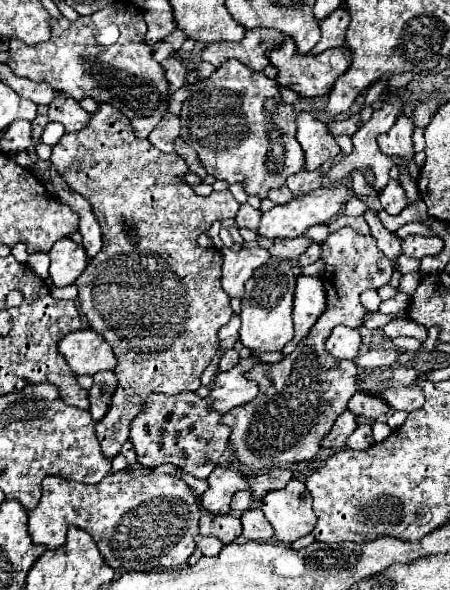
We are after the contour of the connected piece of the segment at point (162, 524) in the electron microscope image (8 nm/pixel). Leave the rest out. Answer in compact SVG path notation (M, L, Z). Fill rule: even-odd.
M119 470L93 486L79 484L61 476L49 476L43 480L43 496L37 508L29 512L29 536L37 544L59 548L65 542L69 526L87 530L111 568L125 572L151 572L157 566L173 568L187 564L195 550L195 536L199 534L199 506L191 494L191 488L173 474L133 476L129 470Z

